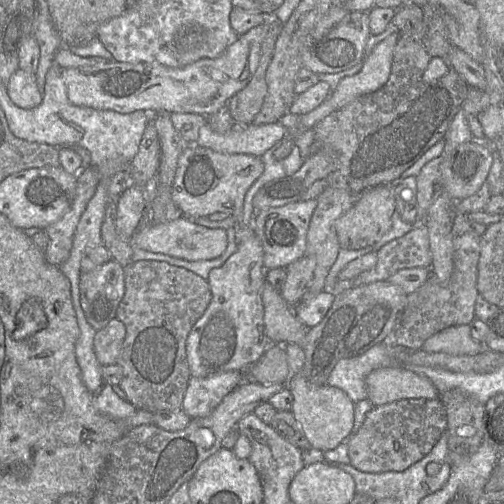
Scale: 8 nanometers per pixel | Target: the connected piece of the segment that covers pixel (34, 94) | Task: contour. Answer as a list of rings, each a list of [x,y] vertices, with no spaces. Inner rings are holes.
[[[20,68],[9,79],[6,90],[9,98],[20,108],[32,109],[42,101],[36,76]]]

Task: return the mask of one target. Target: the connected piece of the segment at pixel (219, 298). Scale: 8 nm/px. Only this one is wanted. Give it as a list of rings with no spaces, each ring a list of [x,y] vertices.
[[[256,234],[238,244],[236,251],[208,276],[212,299],[187,339],[191,376],[207,377],[226,371],[245,371],[260,359],[272,342],[266,335],[262,289],[266,281],[263,248]]]

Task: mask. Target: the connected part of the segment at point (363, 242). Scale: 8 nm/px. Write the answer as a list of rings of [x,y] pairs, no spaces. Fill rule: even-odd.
[[[394,184],[380,185],[363,192],[352,208],[336,220],[335,231],[341,249],[359,250],[373,246],[391,228],[395,210]]]

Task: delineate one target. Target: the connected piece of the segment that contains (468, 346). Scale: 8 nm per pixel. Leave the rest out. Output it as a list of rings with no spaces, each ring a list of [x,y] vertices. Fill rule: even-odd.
[[[467,324],[443,329],[428,338],[421,349],[451,355],[475,355],[483,351],[484,344],[473,340]]]

